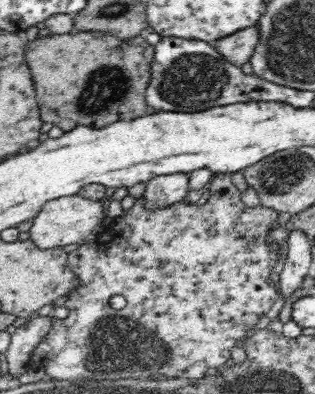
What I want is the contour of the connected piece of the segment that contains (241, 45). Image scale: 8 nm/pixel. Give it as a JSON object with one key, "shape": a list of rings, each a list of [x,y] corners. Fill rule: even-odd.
{"shape":[[[254,25],[254,27],[236,31],[234,35],[217,39],[213,42],[213,45],[228,62],[241,67],[244,63],[250,61],[258,41],[260,41],[259,28]]]}

